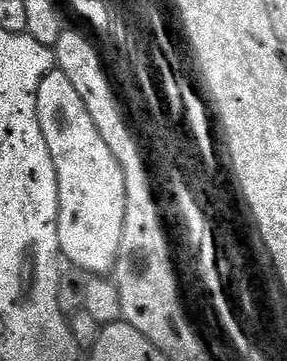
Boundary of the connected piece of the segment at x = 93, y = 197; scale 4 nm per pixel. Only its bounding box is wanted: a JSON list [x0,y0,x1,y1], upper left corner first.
[38,70,126,274]

